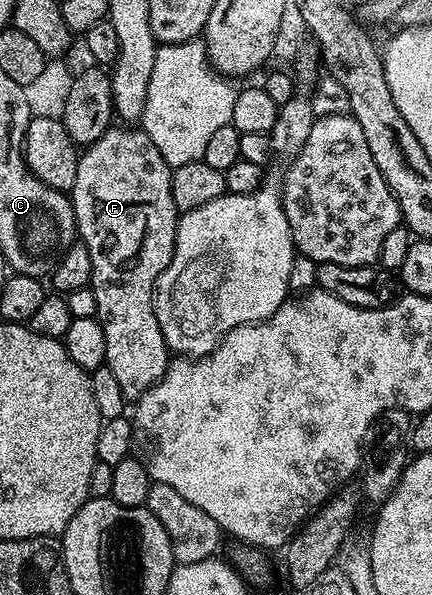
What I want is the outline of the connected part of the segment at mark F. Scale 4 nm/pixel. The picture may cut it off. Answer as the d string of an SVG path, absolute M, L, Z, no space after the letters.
M112 126L79 155L76 182L68 193L81 243L86 244L88 254L92 254L92 278L88 286L96 294L96 319L104 330L104 366L112 370L116 382L120 382L120 390L124 390L130 402L137 402L150 387L157 384L166 367L172 363L172 353L166 347L164 334L160 334L160 322L156 322L154 313L154 287L160 274L164 274L172 262L180 215L172 198L171 171L168 162L160 158L160 150L152 146L152 138L148 138L146 132L134 126Z

